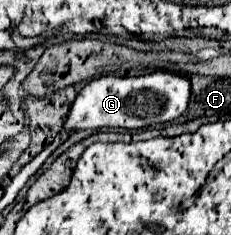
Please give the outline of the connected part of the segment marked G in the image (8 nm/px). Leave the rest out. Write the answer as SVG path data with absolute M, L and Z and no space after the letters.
M155 71L135 77L115 77L103 75L89 81L77 95L63 131L79 129L105 129L105 127L125 127L125 129L147 129L159 123L173 121L187 111L191 97L191 81L183 75L169 71Z

